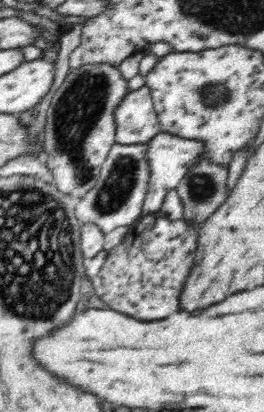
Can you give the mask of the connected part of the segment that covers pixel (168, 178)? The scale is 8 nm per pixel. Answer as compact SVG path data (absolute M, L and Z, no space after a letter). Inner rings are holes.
M158 132L152 136L146 143L146 151L144 157L148 166L148 181L142 202L141 216L159 213L164 196L170 189L175 189L179 184L181 177L185 175L186 170L192 165L192 162L198 161L203 157L201 141L190 141L182 139L170 133Z

